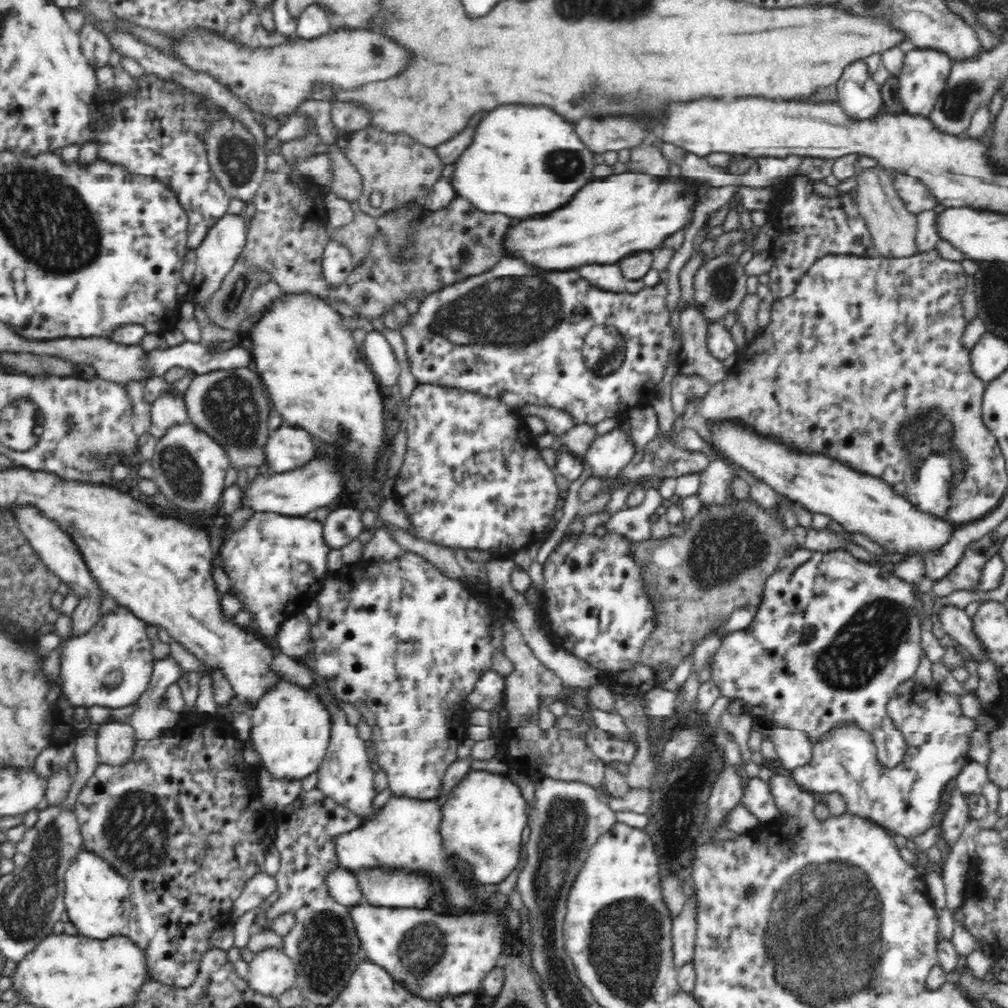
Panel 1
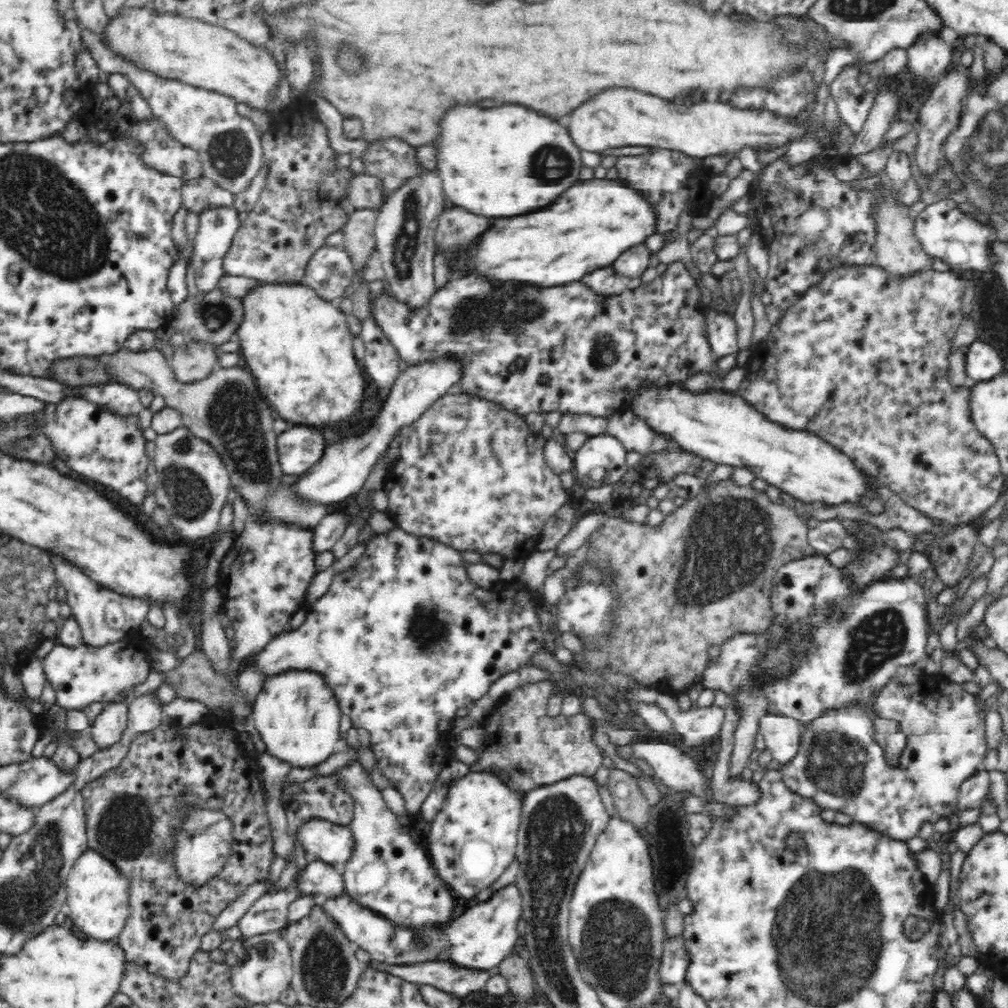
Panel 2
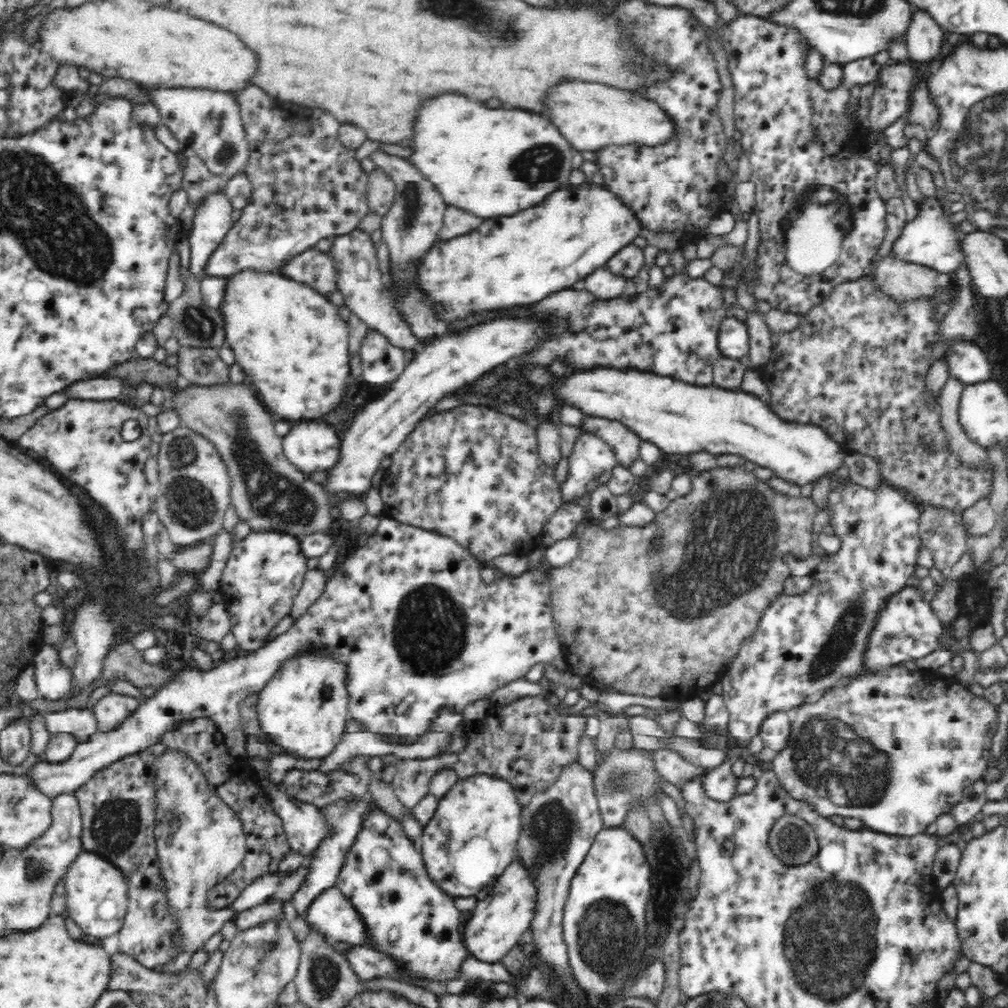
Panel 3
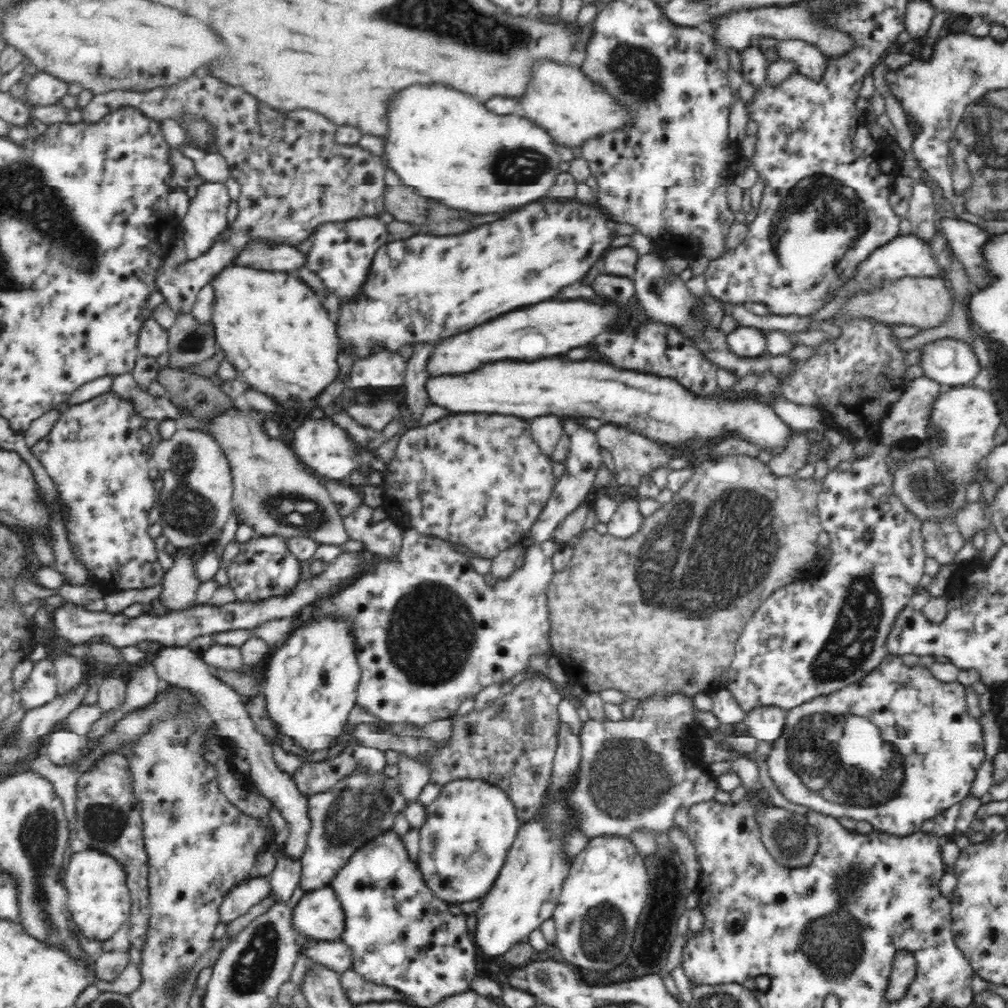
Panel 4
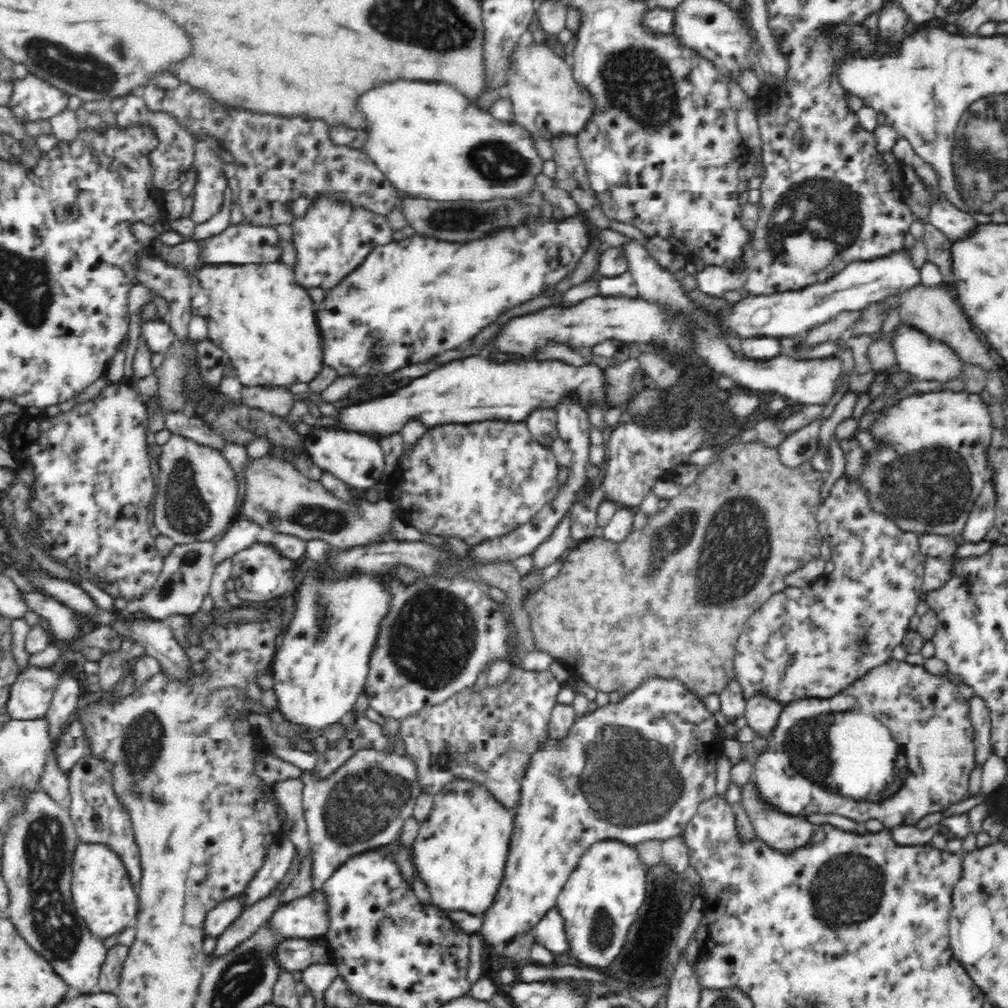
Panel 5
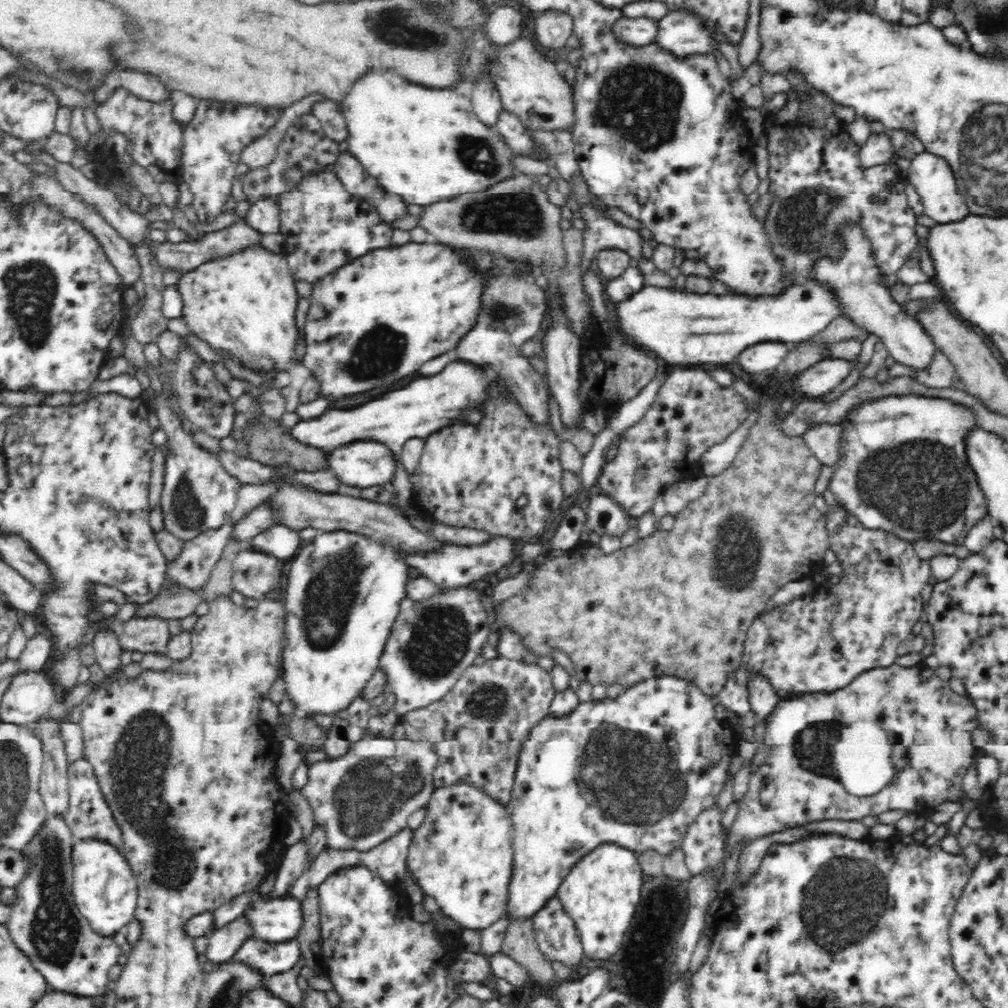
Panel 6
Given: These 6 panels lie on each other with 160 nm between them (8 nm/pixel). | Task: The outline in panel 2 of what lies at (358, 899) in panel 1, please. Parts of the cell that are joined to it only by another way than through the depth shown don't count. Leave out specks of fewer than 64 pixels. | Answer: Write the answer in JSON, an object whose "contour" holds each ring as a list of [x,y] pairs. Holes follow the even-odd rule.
{"contour":[[[317,858],[308,861],[308,866],[304,866],[297,874],[295,878],[298,895],[317,894],[327,899],[345,893],[342,874],[336,872],[332,865]]]}

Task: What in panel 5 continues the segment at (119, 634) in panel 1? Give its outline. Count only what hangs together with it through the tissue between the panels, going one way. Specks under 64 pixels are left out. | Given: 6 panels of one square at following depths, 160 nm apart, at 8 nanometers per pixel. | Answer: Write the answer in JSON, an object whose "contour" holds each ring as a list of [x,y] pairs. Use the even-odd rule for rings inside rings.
{"contour":[[[26,668],[12,684],[4,712],[12,720],[44,718],[53,703],[59,676],[54,668]]]}

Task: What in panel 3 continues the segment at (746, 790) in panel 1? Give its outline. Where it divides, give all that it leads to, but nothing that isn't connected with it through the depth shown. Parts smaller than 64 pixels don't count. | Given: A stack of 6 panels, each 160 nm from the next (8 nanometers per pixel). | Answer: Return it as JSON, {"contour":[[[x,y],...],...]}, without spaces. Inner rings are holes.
{"contour":[[[729,763],[716,766],[701,778],[703,794],[717,801],[727,801],[736,796],[737,784],[738,778],[732,774]]]}

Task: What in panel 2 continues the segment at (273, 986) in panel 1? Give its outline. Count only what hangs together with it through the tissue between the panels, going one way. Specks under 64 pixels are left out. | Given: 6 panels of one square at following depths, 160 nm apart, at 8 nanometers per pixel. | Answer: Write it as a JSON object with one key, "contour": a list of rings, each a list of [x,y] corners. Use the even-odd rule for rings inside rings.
{"contour":[[[272,931],[252,936],[244,940],[242,946],[246,958],[230,967],[229,986],[232,993],[244,1003],[266,1006],[278,1001],[282,992],[291,986],[294,974],[293,958],[286,936],[282,937],[280,932]]]}

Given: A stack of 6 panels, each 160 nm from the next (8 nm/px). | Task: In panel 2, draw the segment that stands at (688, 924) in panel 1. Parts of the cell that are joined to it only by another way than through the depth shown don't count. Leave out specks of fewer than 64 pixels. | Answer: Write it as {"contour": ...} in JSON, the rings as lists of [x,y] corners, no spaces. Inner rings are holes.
{"contour":[[[684,937],[673,939],[666,942],[662,947],[662,956],[659,960],[657,970],[657,980],[659,984],[675,984],[684,983],[687,964],[687,948],[683,946]]]}

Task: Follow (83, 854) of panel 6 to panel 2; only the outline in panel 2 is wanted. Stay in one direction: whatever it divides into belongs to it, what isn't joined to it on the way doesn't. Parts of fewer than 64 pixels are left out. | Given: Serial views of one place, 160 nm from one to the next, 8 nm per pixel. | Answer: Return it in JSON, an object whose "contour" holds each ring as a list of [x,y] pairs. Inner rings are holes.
{"contour":[[[88,849],[67,877],[66,892],[66,904],[70,906],[67,916],[84,934],[99,941],[111,941],[120,935],[129,915],[129,878],[118,872],[110,861]]]}

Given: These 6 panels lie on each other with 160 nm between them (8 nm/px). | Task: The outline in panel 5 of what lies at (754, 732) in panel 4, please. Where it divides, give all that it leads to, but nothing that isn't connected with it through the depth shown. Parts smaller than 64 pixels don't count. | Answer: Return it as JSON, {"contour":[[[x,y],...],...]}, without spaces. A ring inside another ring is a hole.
{"contour":[[[764,693],[747,698],[745,710],[747,725],[758,733],[771,735],[771,730],[778,722],[778,715],[783,705],[780,701],[772,699]]]}

